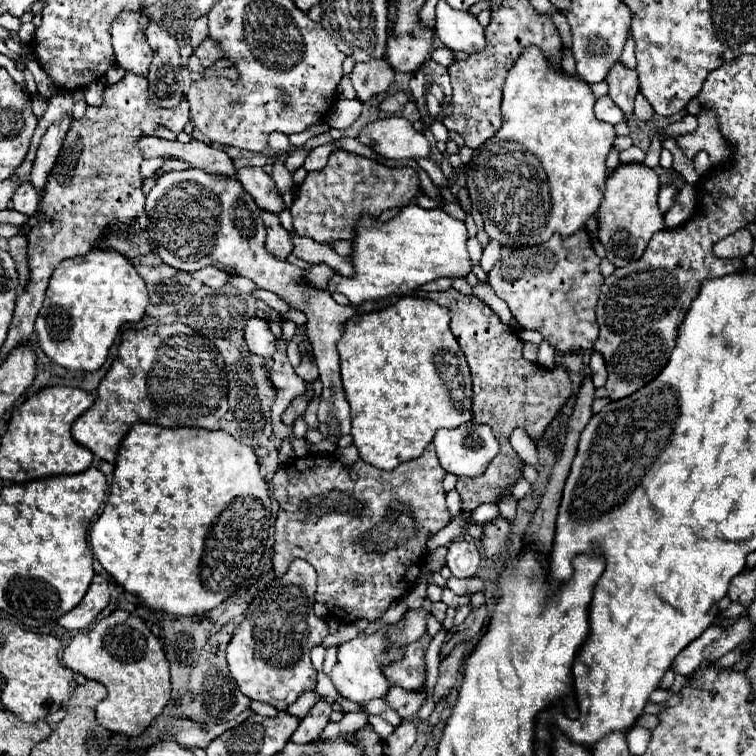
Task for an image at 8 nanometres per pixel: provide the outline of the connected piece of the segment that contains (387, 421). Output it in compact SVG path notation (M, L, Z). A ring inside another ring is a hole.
M403 296L385 310L369 312L369 314L357 314L345 324L345 332L343 332L341 340L337 342L337 350L339 350L339 356L341 356L341 380L343 380L345 398L351 406L351 420L353 420L351 436L353 436L353 444L359 450L359 458L363 462L367 462L375 468L381 468L381 470L393 470L401 462L419 458L425 452L425 448L431 444L431 440L433 440L433 436L439 428L457 428L459 424L465 424L465 422L471 420L471 416L473 416L473 410L471 410L471 404L473 404L471 372L469 372L469 366L467 366L467 360L465 360L461 348L457 346L457 340L453 338L453 334L449 330L449 310L445 310L443 306L437 306L435 302L429 302L429 300Z

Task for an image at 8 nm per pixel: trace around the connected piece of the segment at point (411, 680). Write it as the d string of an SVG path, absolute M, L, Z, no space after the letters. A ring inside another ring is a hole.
M425 634L415 644L407 646L405 658L385 666L385 676L393 686L403 686L405 690L421 690L425 682L425 650L431 638Z

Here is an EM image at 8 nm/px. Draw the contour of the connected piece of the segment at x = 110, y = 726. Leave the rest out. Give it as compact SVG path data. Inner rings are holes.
M115 610L93 630L77 634L63 652L63 664L107 688L107 698L97 706L97 722L111 732L139 736L171 698L169 662L161 642L139 616L125 610Z

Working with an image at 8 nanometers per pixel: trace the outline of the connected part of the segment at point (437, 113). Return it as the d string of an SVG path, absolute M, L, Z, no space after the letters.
M431 58L425 60L413 72L409 92L413 94L425 124L433 124L435 120L443 120L449 116L451 84L445 66L433 62Z

